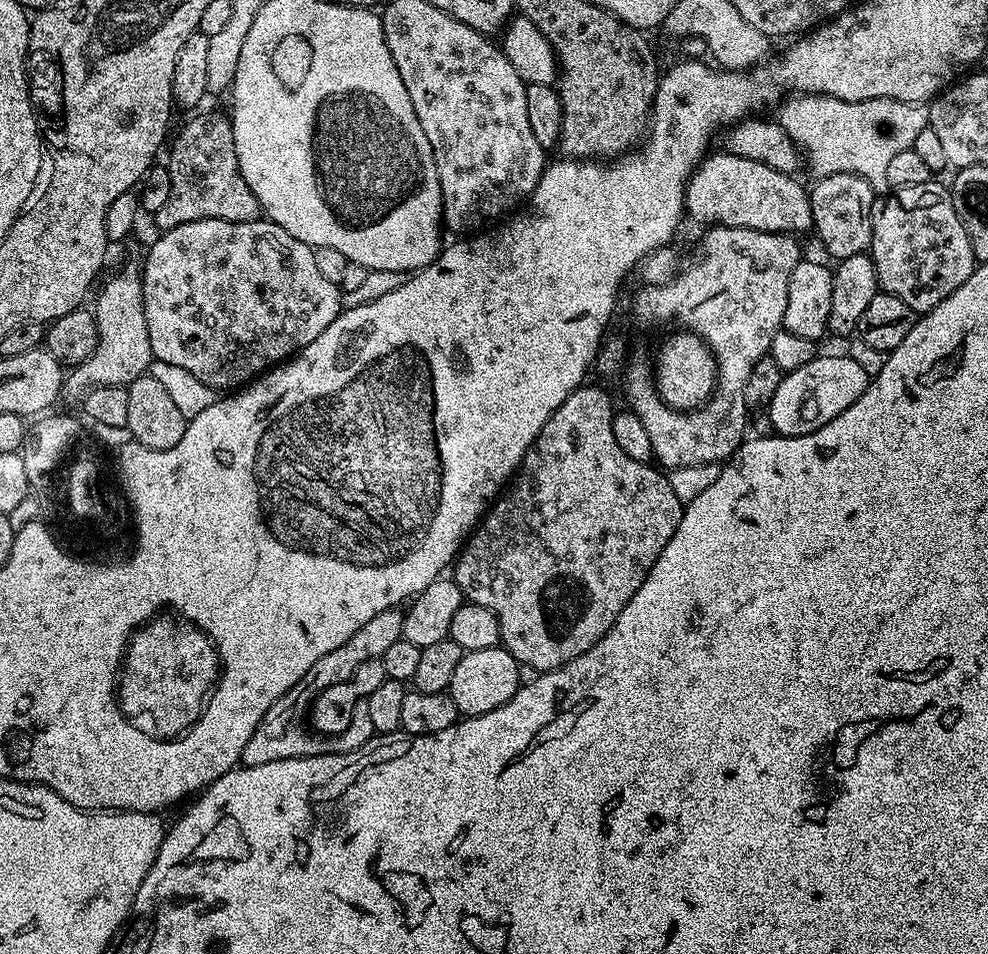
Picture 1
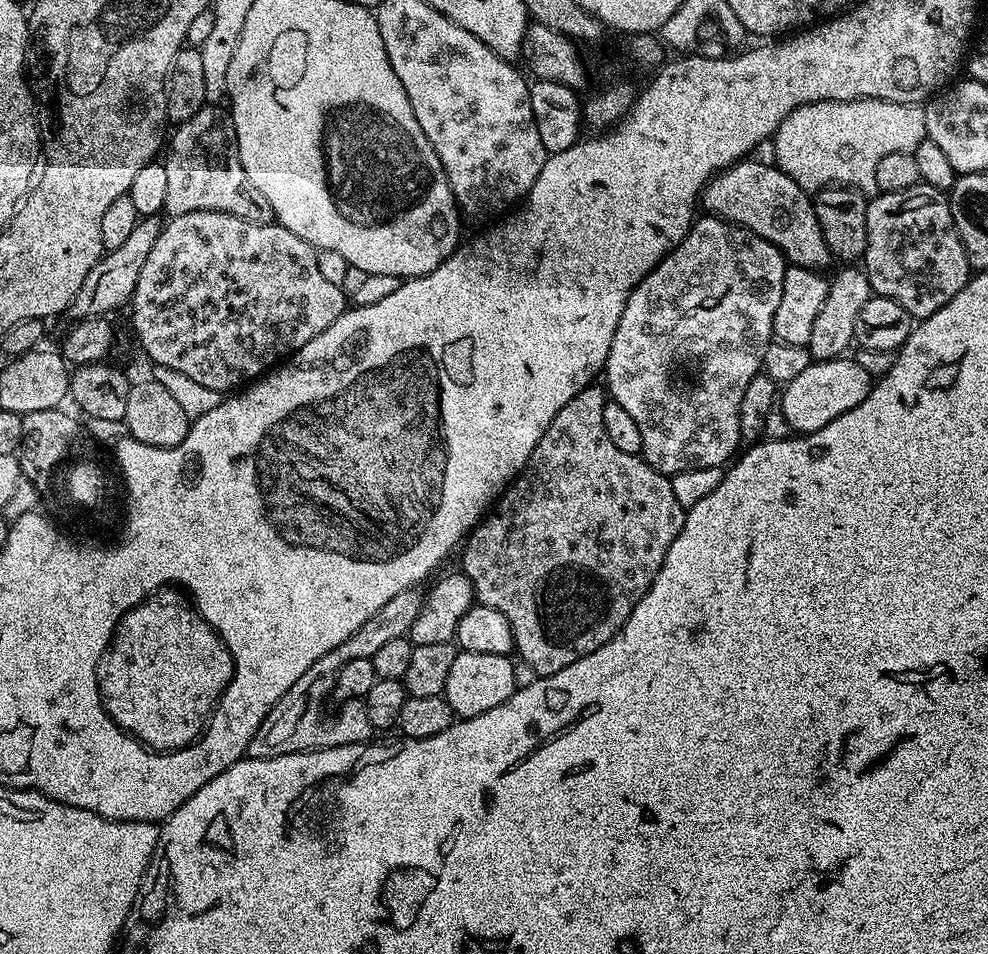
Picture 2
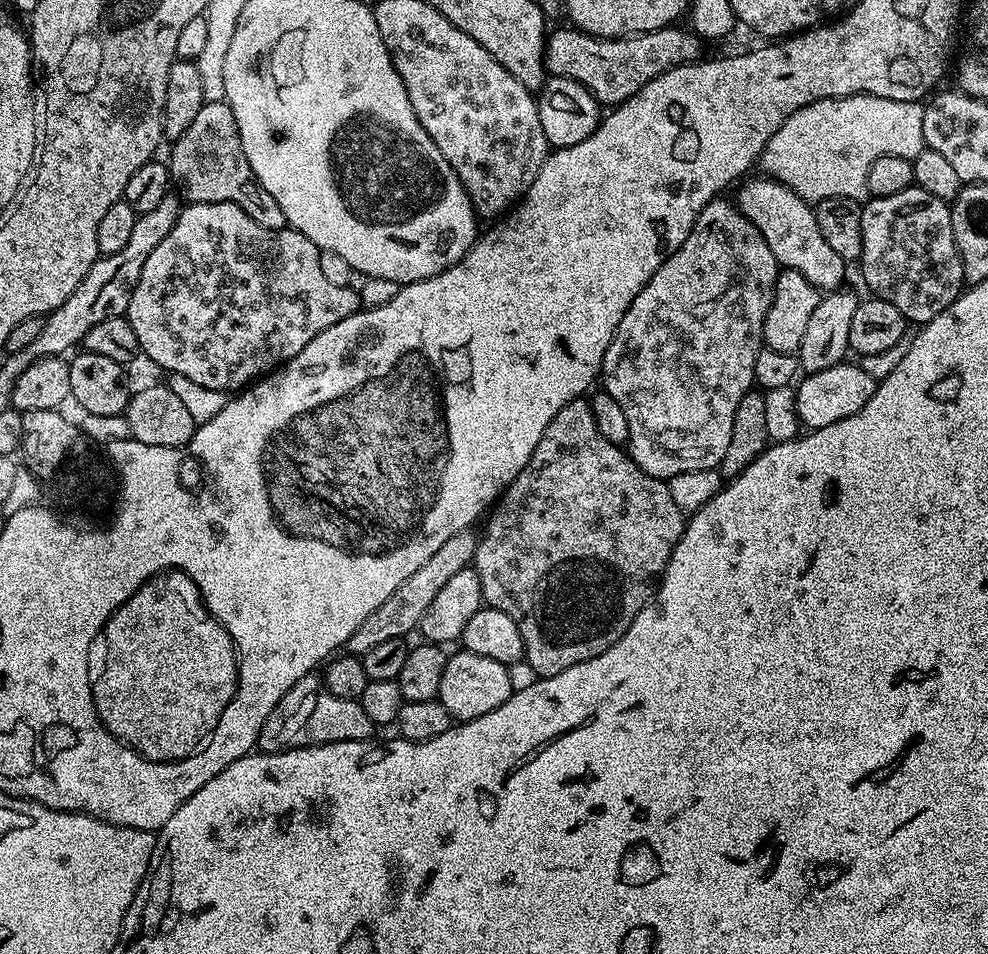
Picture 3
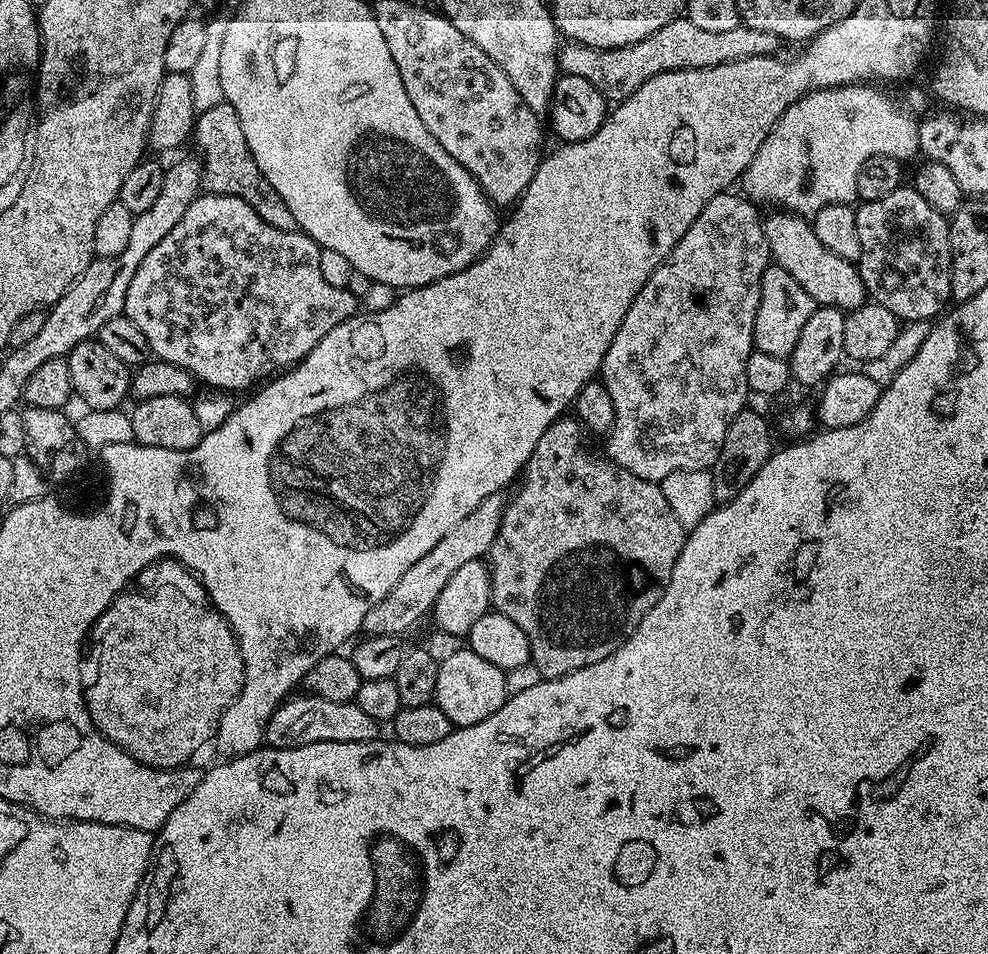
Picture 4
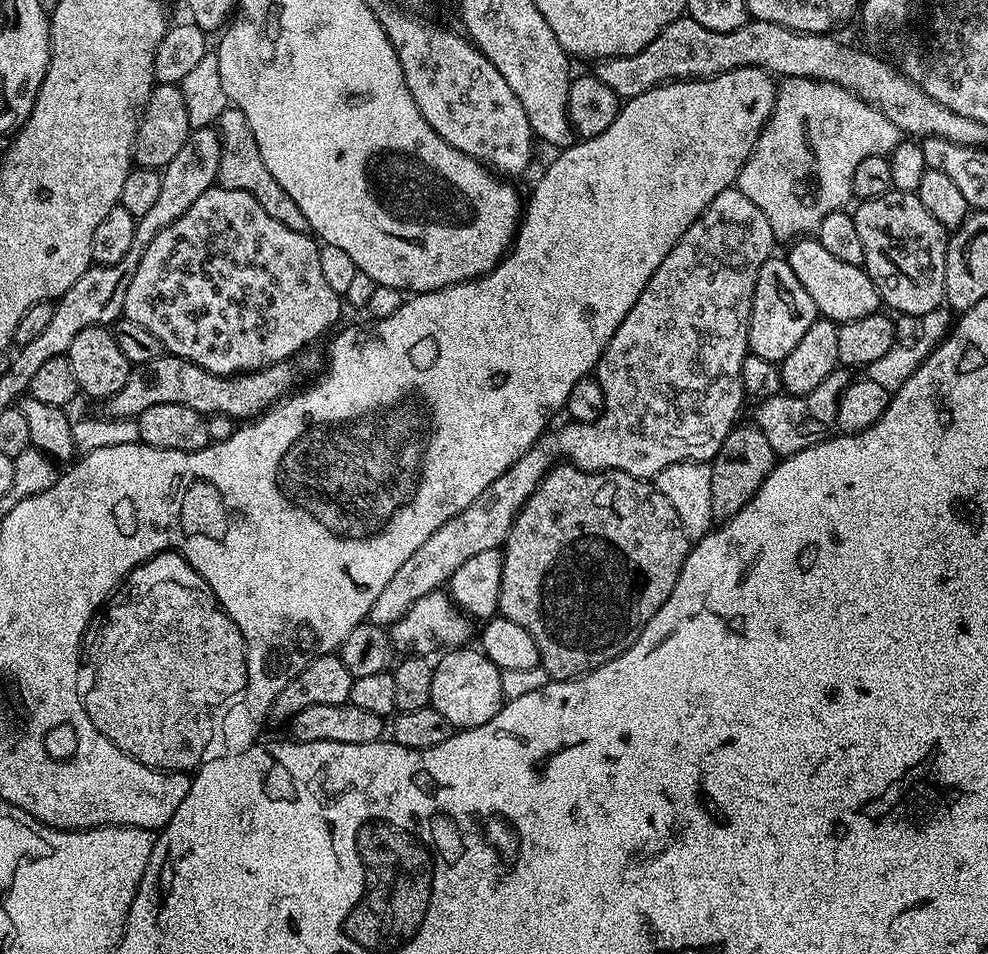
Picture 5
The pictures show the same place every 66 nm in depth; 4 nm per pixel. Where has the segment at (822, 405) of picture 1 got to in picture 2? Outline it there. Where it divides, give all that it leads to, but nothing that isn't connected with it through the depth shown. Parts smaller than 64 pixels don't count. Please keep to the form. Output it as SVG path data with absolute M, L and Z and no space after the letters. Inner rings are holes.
M837 358L835 360L821 360L806 366L794 382L783 385L782 395L778 400L778 412L784 415L784 420L796 434L816 432L826 426L834 418L846 414L846 410L854 410L862 398L872 389L873 377L858 366L855 358Z

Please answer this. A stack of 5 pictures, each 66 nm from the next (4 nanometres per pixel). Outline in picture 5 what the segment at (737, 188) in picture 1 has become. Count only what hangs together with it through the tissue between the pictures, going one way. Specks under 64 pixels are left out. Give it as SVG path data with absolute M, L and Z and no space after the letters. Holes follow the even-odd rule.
M796 238L791 241L792 249L786 253L790 270L794 270L798 282L806 289L806 294L814 298L817 313L825 320L834 320L837 325L845 324L866 314L874 314L882 304L879 290L861 266L850 266L822 250L822 242L814 238Z

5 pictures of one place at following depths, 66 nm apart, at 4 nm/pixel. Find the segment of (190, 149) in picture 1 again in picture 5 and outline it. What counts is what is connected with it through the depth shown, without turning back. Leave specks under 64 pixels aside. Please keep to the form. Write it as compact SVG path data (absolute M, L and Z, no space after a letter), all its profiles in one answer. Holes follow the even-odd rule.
M231 106L225 108L218 121L218 131L220 134L220 161L218 162L216 184L226 190L243 190L255 198L258 206L262 206L262 210L266 210L266 214L270 214L270 218L282 222L282 226L290 226L290 230L308 232L306 214L302 214L302 210L294 202L294 198L290 198L290 194L286 194L286 190L282 190L282 186L278 186L278 182L274 182L274 174L270 174L270 170L266 170L266 162L262 162L262 154L258 154L258 142L254 142L254 134L246 122L246 114L242 114L242 110Z

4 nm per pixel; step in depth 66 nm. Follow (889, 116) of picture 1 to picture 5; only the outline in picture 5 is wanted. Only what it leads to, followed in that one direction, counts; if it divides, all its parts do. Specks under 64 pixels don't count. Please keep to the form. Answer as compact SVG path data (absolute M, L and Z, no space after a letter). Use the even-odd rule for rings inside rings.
M789 76L779 81L776 105L772 117L766 122L750 158L742 166L735 182L770 222L772 235L777 241L791 241L805 234L815 233L826 214L841 211L847 200L853 199L852 179L858 162L871 156L888 156L902 142L902 133L886 114L862 102L850 90L828 80L807 80L805 76Z

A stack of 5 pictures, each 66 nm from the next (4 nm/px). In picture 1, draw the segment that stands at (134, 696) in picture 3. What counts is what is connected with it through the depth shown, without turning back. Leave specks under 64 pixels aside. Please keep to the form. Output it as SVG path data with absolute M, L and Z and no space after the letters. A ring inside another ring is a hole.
M161 614L132 633L118 673L118 699L126 719L156 740L184 735L203 712L220 675L220 655L212 640L195 624Z

